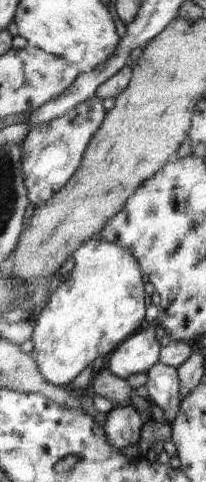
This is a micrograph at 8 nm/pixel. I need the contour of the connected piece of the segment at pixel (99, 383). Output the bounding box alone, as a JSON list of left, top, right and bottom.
[89,363,131,407]

